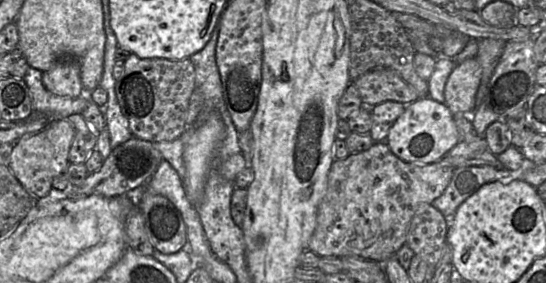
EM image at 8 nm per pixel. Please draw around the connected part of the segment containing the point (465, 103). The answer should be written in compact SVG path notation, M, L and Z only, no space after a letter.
M475 57L455 65L444 89L444 103L453 115L471 114L476 108L481 73L480 63Z

